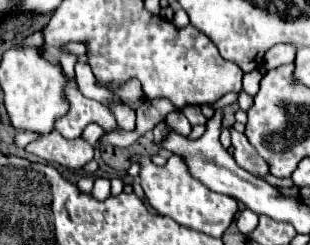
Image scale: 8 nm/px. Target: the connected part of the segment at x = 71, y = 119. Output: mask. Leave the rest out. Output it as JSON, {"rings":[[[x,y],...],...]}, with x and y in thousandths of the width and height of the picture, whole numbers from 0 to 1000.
{"rings":[[[210,351],[210,408],[223,408],[223,457],[184,482],[177,506],[177,522],[210,563],[248,563],[268,539],[268,522],[294,498],[319,506],[339,547],[377,531],[371,473],[352,457],[352,441],[313,408],[274,400],[248,359]]]}

